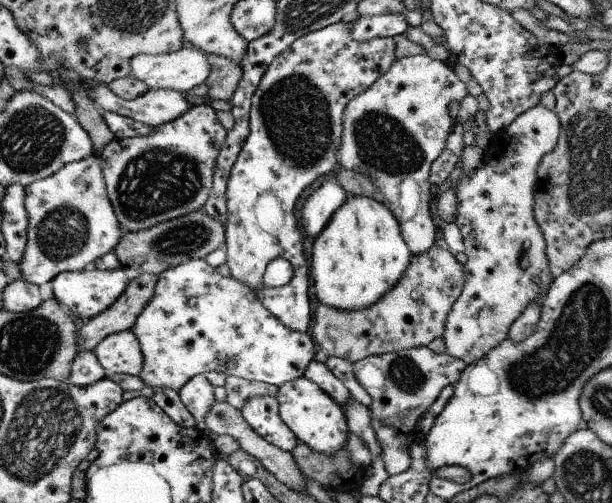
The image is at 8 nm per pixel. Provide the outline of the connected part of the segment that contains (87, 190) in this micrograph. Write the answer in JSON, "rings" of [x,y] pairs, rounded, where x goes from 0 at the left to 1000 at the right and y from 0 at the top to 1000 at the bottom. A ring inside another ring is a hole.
{"rings":[[[152,304],[39,370],[46,451],[42,495],[31,523],[36,557],[56,567],[82,563],[96,543],[152,529],[157,515],[196,483],[204,459],[180,404],[165,324],[160,306]]]}

